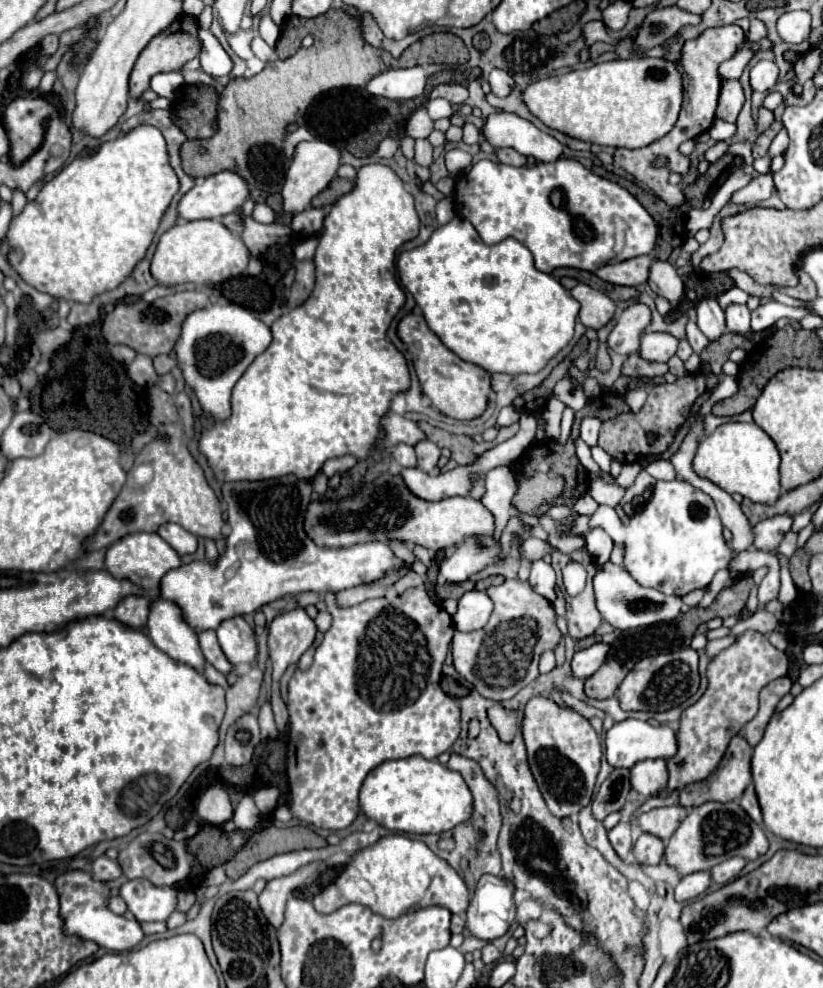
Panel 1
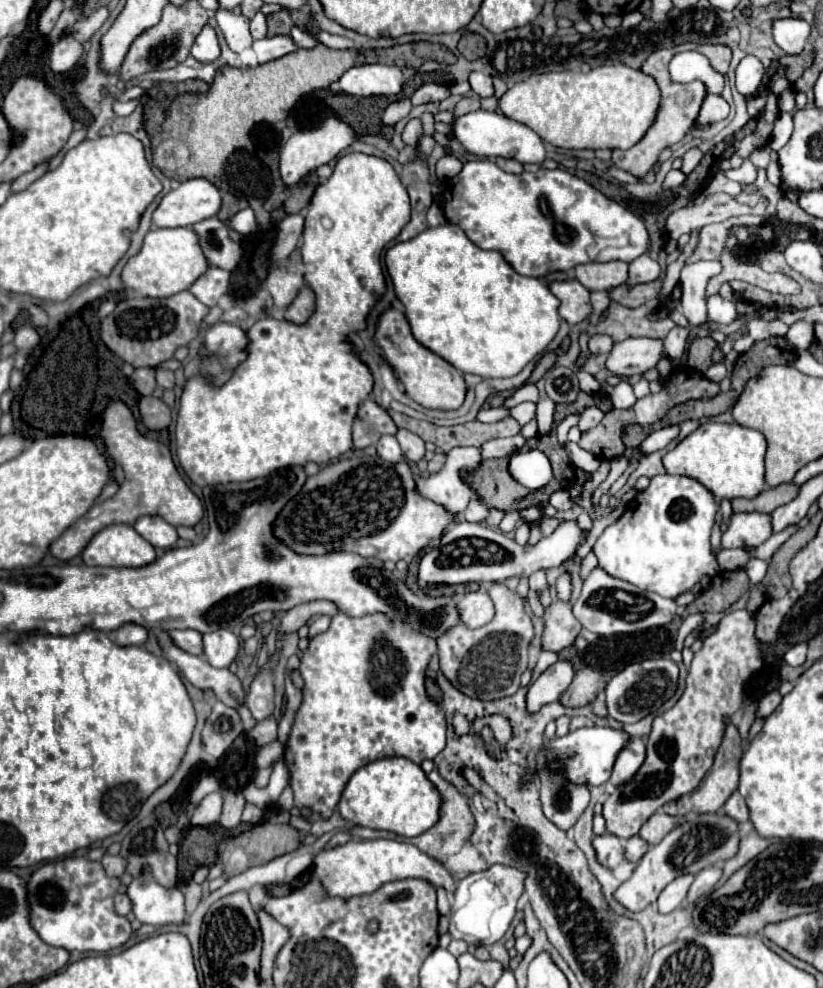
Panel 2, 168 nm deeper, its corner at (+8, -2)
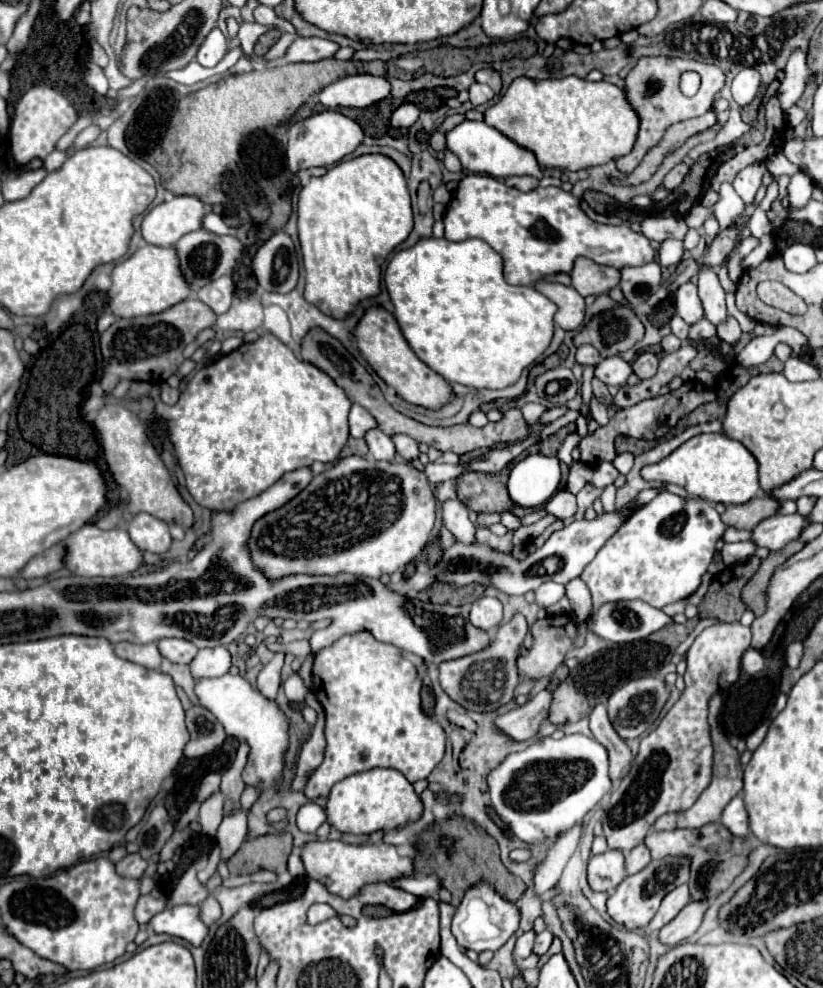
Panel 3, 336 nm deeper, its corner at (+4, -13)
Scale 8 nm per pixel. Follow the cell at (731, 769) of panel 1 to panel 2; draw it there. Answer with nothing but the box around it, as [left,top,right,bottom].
[663,717,743,817]

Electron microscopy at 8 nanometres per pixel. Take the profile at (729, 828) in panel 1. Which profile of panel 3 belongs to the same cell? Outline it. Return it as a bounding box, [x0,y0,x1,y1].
[607,856,691,930]

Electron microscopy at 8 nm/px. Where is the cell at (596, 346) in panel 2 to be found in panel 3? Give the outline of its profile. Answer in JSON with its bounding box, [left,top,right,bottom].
[577,346,603,366]

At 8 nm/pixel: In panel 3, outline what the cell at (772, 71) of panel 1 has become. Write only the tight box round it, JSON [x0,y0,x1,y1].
[731,68,761,106]

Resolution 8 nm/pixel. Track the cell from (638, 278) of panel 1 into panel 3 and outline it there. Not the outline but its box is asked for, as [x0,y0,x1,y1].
[571,258,621,296]

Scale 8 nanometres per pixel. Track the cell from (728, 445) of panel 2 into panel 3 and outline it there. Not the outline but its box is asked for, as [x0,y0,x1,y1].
[641,434,759,504]

